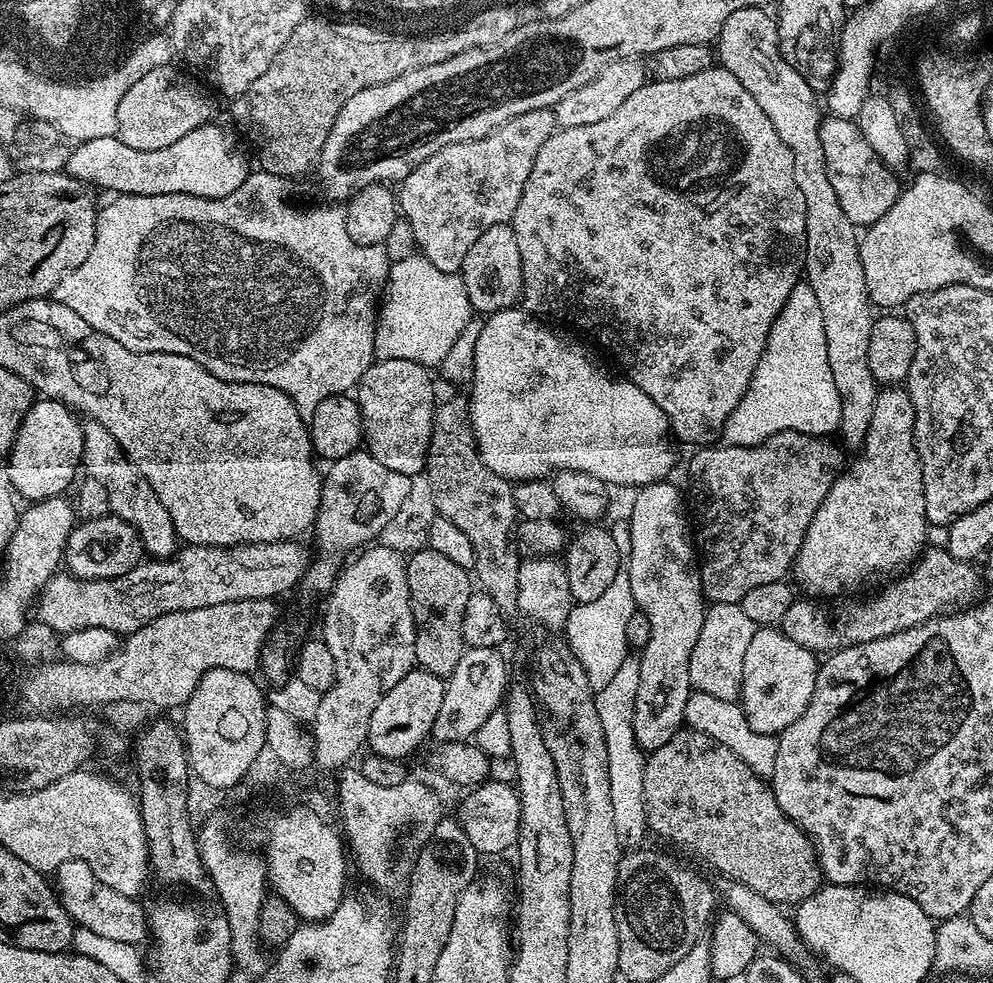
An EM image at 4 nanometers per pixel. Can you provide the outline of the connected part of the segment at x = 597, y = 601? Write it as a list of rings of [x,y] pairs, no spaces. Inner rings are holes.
[[[622,570],[606,586],[602,598],[594,598],[594,602],[576,604],[570,610],[566,625],[567,639],[570,641],[573,656],[582,664],[586,672],[589,686],[597,690],[606,686],[618,673],[623,660],[630,655],[630,647],[626,638],[627,623],[637,611],[635,599],[631,594],[630,578],[627,571]]]

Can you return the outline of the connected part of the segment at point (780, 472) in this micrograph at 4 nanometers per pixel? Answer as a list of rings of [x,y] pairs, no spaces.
[[[779,432],[771,436],[769,440],[764,440],[760,444],[751,444],[748,448],[738,443],[719,446],[720,448],[704,448],[708,446],[700,446],[693,451],[697,452],[693,454],[692,461],[688,464],[688,476],[692,479],[690,508],[693,513],[696,511],[696,518],[694,514],[694,540],[698,545],[698,569],[705,601],[712,604],[740,604],[743,596],[749,593],[754,586],[778,583],[789,575],[792,565],[796,563],[798,550],[802,546],[802,538],[822,502],[822,498],[826,498],[830,486],[836,481],[836,477],[842,468],[842,463],[840,464],[841,449],[835,444],[836,449],[830,441],[831,439],[823,436],[811,436],[801,432]]]

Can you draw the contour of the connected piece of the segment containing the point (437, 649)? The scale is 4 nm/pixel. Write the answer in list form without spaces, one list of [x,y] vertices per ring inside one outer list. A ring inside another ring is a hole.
[[[423,547],[409,555],[407,588],[416,620],[415,658],[421,671],[447,678],[466,647],[462,638],[462,617],[474,591],[471,573],[433,548]]]

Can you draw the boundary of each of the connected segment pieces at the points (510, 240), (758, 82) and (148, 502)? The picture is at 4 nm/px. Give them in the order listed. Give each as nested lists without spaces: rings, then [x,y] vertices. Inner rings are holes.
[[[511,223],[495,224],[487,228],[478,242],[466,250],[466,258],[458,274],[464,280],[466,294],[477,313],[491,314],[517,307],[524,295],[524,279],[522,254],[518,254],[518,238]]]
[[[763,6],[755,8],[743,8],[734,10],[726,22],[722,22],[722,30],[718,37],[719,63],[750,90],[750,98],[762,106],[766,118],[774,122],[774,130],[778,130],[778,138],[790,146],[794,158],[794,182],[798,190],[802,190],[802,198],[806,198],[806,242],[805,258],[812,258],[816,266],[824,266],[824,256],[828,256],[826,266],[842,266],[844,274],[848,264],[848,258],[852,258],[852,274],[856,274],[856,284],[862,288],[864,296],[864,319],[869,323],[874,318],[874,305],[869,298],[866,276],[863,273],[860,256],[860,246],[857,227],[852,220],[846,217],[842,205],[838,200],[834,189],[827,180],[826,162],[823,158],[823,146],[820,141],[822,113],[816,105],[817,93],[786,62],[786,58],[780,49],[780,39],[776,29],[776,21],[771,11],[767,12]],[[822,262],[822,264],[818,264]]]
[[[85,419],[82,427],[84,429],[84,441],[82,442],[82,454],[80,455],[82,468],[87,475],[98,478],[98,482],[102,482],[102,486],[106,486],[106,494],[110,497],[110,506],[112,507],[111,515],[117,516],[120,520],[125,520],[137,532],[140,536],[141,544],[144,546],[145,553],[149,557],[173,557],[178,551],[176,527],[166,510],[166,506],[162,506],[162,502],[158,502],[158,494],[154,494],[150,482],[146,482],[140,477],[140,471],[128,461],[127,454],[120,449],[120,444],[110,434],[110,430],[106,430],[106,426],[102,426],[97,420]]]

